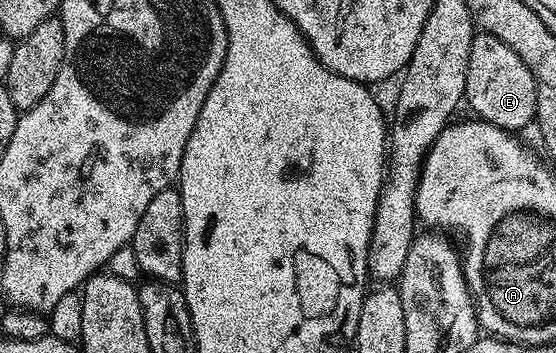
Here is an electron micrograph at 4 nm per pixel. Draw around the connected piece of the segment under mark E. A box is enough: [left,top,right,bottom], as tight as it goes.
[465,32,537,131]

